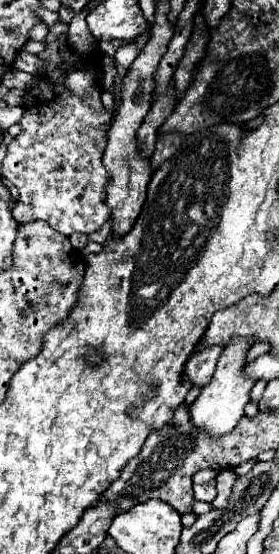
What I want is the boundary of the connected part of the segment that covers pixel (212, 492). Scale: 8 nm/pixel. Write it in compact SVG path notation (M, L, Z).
M200 484L200 486L194 486L194 496L202 502L214 502L216 498L216 488L210 486L210 484Z

